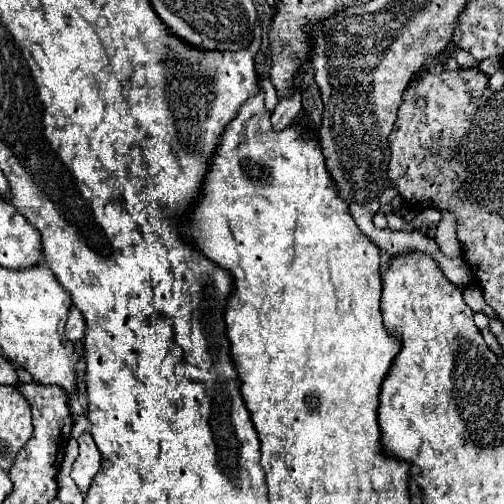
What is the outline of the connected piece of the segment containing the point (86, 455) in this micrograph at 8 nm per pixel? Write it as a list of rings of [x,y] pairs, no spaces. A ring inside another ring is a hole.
[[[83,432],[77,438],[79,444],[79,456],[73,462],[73,470],[71,470],[71,478],[75,480],[75,484],[79,486],[79,490],[85,494],[89,490],[89,484],[93,480],[93,476],[99,472],[101,468],[101,454],[93,442],[93,436],[89,432]]]

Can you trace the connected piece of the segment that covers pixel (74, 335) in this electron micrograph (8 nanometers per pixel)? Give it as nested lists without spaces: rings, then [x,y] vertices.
[[[71,306],[69,318],[67,318],[67,324],[65,324],[65,336],[67,336],[69,342],[77,342],[77,340],[83,338],[83,334],[85,334],[85,320],[83,320],[81,312],[75,306]]]

